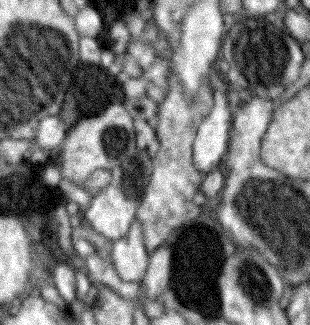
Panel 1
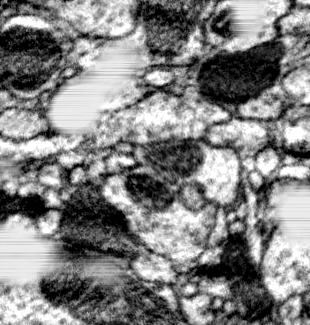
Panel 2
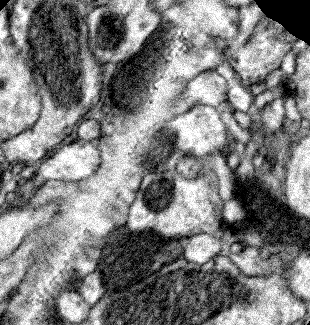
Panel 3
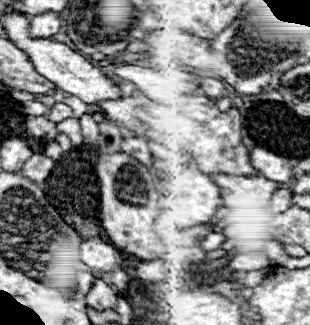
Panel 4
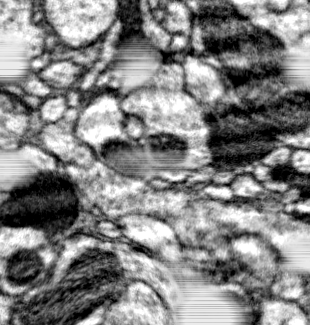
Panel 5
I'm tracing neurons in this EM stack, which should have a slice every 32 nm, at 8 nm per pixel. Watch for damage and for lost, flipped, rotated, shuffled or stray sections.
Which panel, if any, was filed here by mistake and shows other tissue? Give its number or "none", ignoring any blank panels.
none

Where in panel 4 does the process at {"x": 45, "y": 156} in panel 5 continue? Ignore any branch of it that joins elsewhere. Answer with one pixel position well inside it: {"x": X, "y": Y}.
{"x": 273, "y": 166}

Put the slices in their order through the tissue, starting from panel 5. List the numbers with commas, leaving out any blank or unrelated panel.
5, 2, 3, 1, 4

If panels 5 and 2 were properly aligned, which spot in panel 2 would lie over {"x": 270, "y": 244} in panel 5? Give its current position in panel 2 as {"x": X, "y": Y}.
{"x": 11, "y": 138}

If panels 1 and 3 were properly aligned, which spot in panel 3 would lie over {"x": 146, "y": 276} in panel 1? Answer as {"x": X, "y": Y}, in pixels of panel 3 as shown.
{"x": 205, "y": 67}

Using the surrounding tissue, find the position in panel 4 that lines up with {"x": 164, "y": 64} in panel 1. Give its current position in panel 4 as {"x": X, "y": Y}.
{"x": 76, "y": 101}

